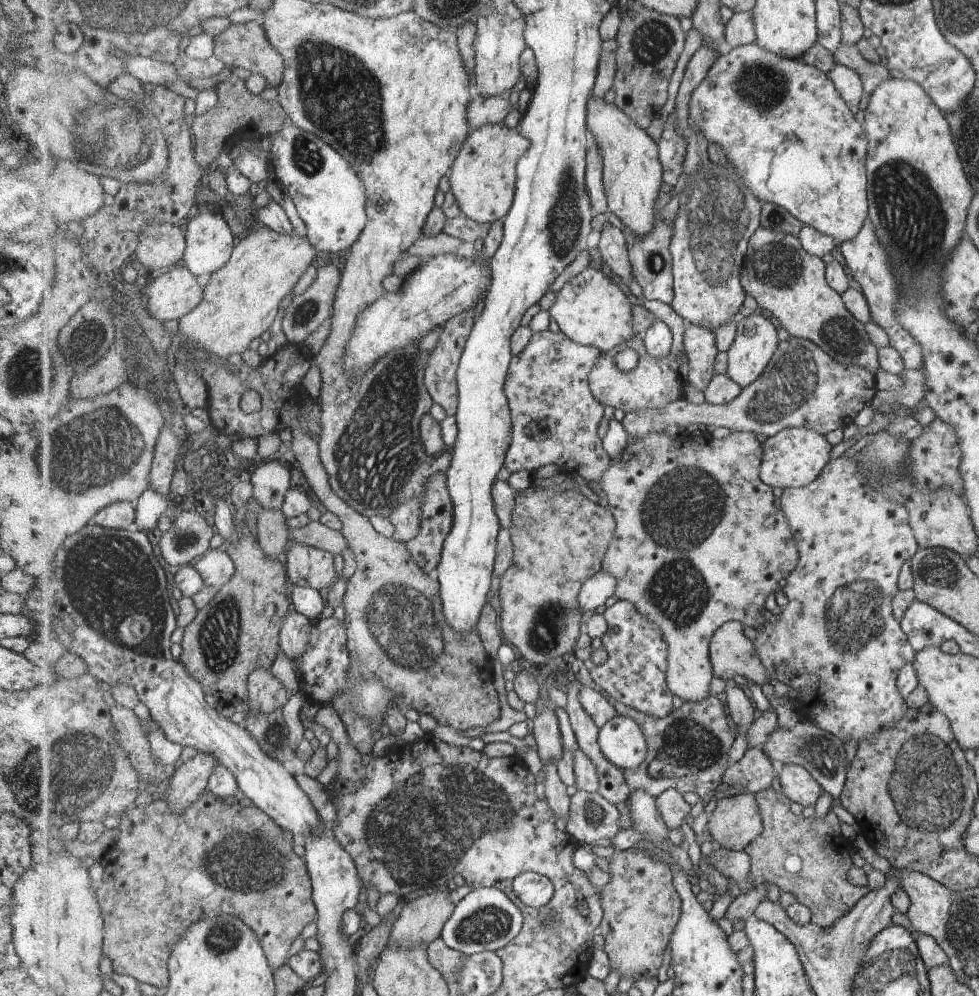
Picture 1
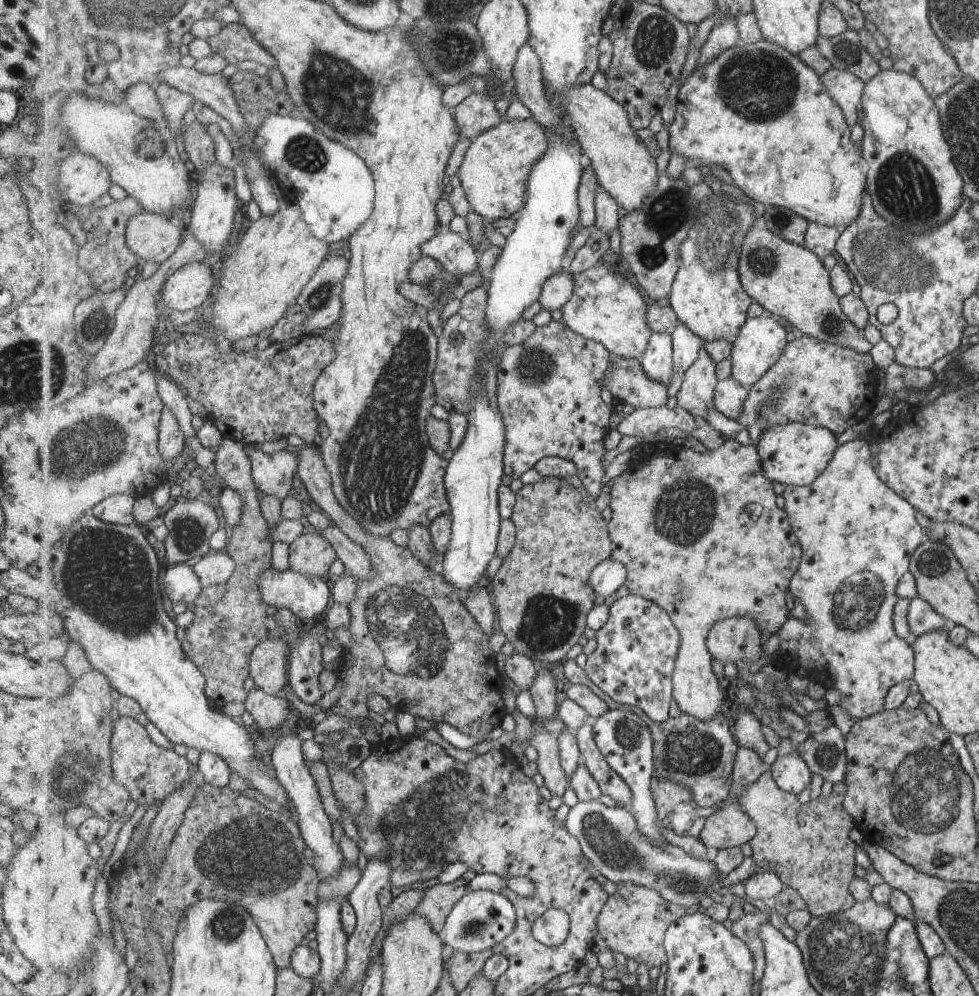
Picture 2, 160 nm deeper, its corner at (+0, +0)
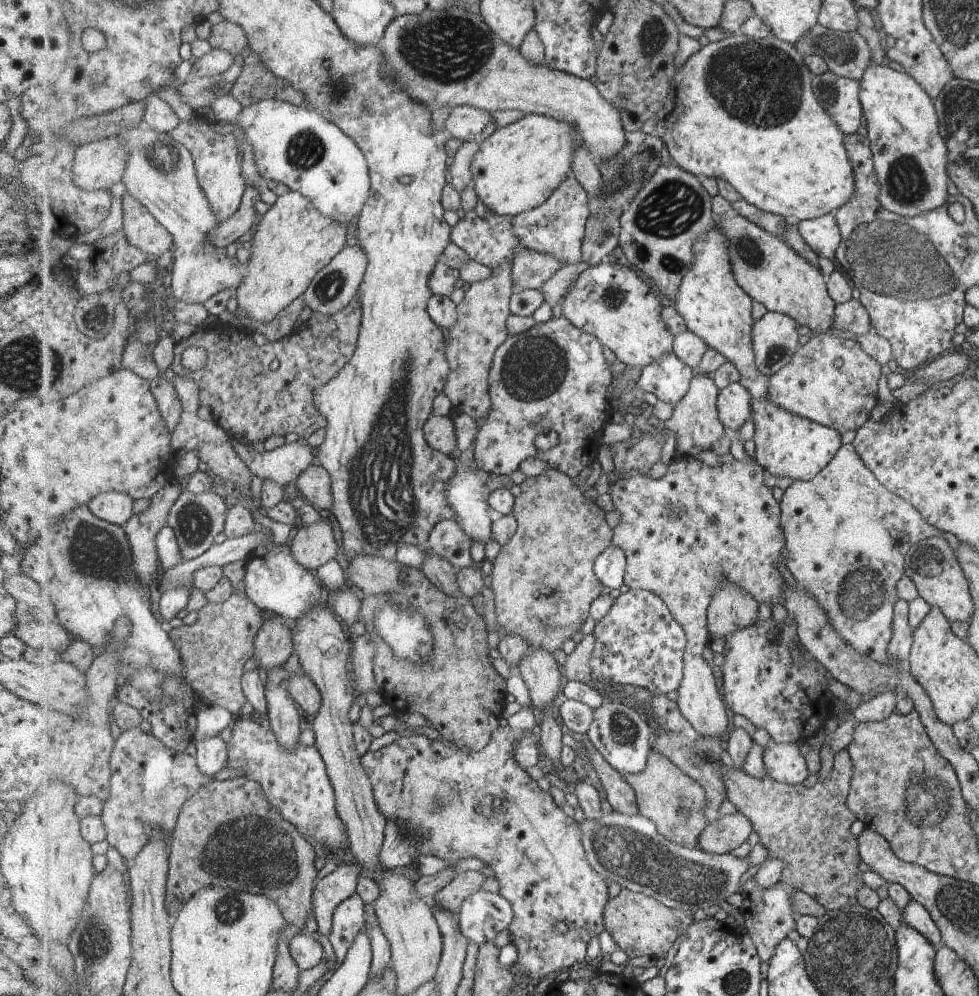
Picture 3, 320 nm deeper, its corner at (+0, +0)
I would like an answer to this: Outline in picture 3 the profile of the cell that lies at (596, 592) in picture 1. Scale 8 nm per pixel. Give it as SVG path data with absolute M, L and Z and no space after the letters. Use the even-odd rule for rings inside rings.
M613 542L596 558L596 575L610 589L621 588L626 577L627 559L625 551Z

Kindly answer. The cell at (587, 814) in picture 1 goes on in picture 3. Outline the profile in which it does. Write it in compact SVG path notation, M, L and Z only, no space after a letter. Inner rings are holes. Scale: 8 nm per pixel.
M640 812L636 815L618 813L602 814L598 819L584 818L582 826L584 847L589 862L605 878L618 882L622 888L659 899L670 909L697 912L727 902L741 886L741 874L749 870L748 857L735 853L708 853L690 849L663 836L655 822Z

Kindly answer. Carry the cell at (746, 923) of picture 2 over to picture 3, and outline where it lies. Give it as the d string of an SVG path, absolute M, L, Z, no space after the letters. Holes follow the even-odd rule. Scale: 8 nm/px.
M751 876L744 882L740 896L742 905L739 907L739 912L744 918L745 932L753 937L762 960L771 960L781 942L797 928L799 914L793 910L793 902L791 902L793 894L785 890L785 882L779 882L766 889L756 881L755 876Z

